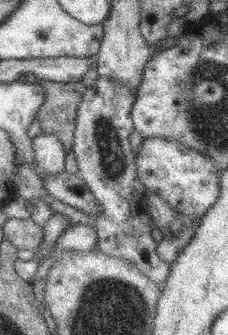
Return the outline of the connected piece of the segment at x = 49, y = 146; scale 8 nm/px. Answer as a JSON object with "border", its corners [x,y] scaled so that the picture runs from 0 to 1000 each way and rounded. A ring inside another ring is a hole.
{"border":[[[180,394],[136,421],[145,475],[162,487],[162,516],[241,522],[241,516],[268,516],[281,507],[289,454],[241,403]]]}

